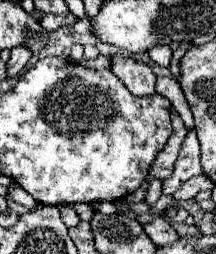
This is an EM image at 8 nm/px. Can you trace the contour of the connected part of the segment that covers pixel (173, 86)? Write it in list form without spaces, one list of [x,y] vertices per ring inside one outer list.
[[[157,78],[157,94],[161,94],[161,96],[165,96],[169,102],[171,102],[171,106],[177,110],[177,114],[181,116],[181,120],[183,120],[183,124],[187,126],[187,128],[193,128],[193,116],[191,116],[191,108],[189,108],[189,104],[187,104],[187,100],[185,100],[185,94],[181,92],[181,86],[179,86],[179,82],[175,80],[175,78]]]

